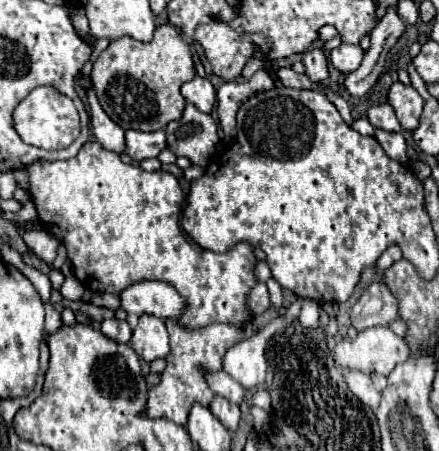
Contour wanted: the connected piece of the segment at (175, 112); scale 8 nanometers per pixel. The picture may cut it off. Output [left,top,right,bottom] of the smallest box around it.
[92,25,196,131]

